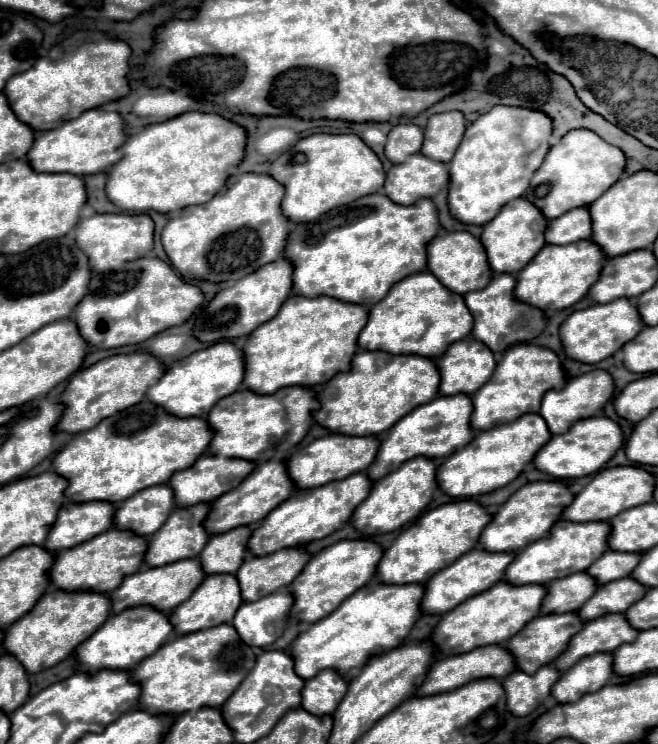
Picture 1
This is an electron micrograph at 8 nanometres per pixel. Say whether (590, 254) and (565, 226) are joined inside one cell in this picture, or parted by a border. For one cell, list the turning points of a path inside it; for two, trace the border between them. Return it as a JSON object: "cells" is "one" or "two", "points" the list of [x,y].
{"cells":"two","points":[[545,244],[569,245],[570,243],[577,243],[578,241],[583,241],[584,239],[590,240]]}

